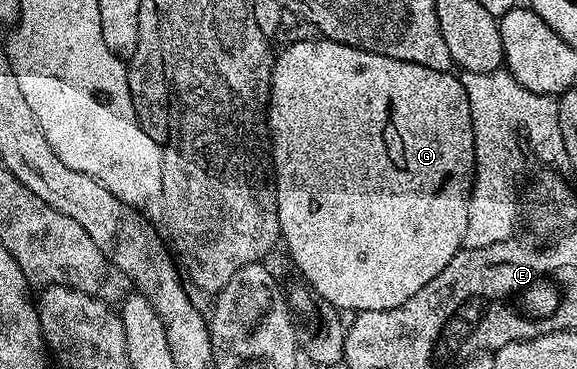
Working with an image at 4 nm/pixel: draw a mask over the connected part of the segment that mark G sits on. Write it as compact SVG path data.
M317 36L310 40L301 42L289 42L283 47L285 50L275 55L272 63L272 94L268 97L268 132L270 135L270 149L272 152L272 165L274 167L274 177L276 180L276 199L278 200L278 224L280 225L280 236L283 245L288 245L288 254L292 257L294 265L300 269L300 274L309 282L311 293L317 299L319 297L324 302L329 302L332 306L337 306L340 310L352 310L359 312L362 310L385 310L386 308L398 308L414 296L414 292L419 292L421 288L426 288L450 260L463 247L463 236L466 231L466 224L470 216L470 198L472 182L475 180L475 148L474 148L474 126L471 124L470 103L467 100L466 89L460 83L459 77L455 73L446 70L435 70L426 68L422 64L414 64L410 60L394 60L394 56L378 56L374 52L366 52L358 46L347 46L341 42L335 42L323 36Z

